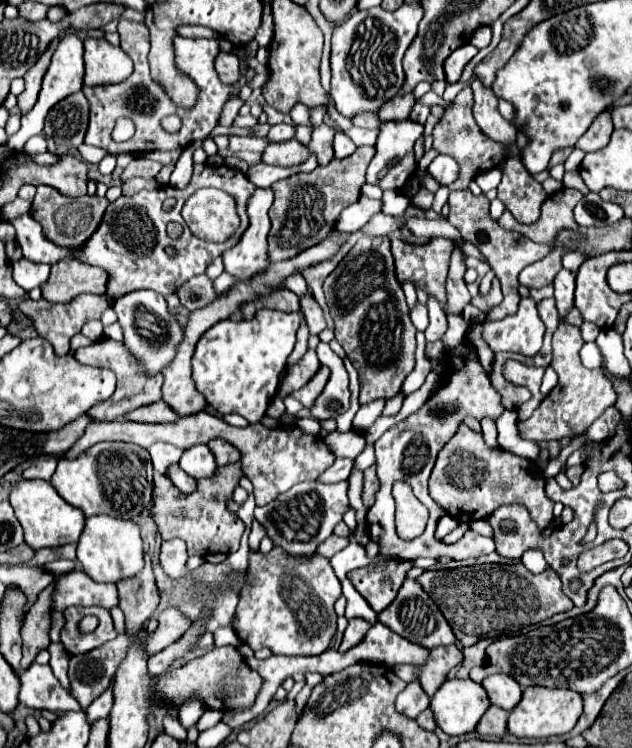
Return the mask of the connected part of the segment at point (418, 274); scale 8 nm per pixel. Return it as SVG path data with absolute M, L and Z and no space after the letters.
M395 238L391 242L391 250L393 250L393 258L395 258L395 276L397 276L397 280L401 284L409 280L415 288L421 288L429 296L435 296L439 306L445 310L447 308L445 280L447 280L447 270L449 270L451 248L453 248L453 242L447 240L447 238L433 238L427 244L411 244L411 242Z

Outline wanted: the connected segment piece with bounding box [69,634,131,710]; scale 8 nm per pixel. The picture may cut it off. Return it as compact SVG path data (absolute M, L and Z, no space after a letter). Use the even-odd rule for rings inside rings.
M117 636L115 640L87 652L71 656L69 660L69 680L71 694L81 704L83 710L107 688L111 676L115 676L125 652L127 644L131 644L129 636Z

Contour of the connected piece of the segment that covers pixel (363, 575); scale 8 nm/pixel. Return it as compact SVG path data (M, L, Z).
M389 562L389 564L371 564L365 568L351 570L347 578L355 586L355 590L371 604L371 608L379 614L385 610L397 596L411 562Z

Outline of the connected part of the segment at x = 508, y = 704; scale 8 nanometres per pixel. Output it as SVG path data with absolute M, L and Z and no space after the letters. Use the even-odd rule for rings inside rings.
M507 674L489 676L487 680L483 680L483 688L487 690L491 704L505 710L513 710L519 704L521 694L523 694L521 686Z

